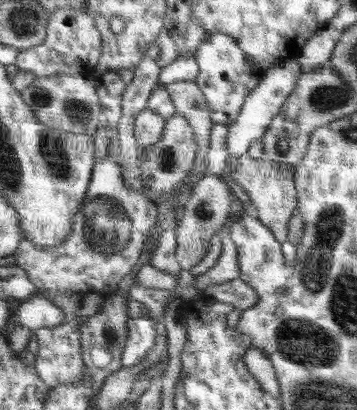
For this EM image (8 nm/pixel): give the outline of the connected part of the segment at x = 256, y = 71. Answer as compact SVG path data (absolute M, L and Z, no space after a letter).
M219 32L207 34L193 57L198 64L198 76L193 82L206 98L212 122L222 125L233 124L239 116L244 100L263 79L265 70L260 69L252 57L239 48L235 39Z

